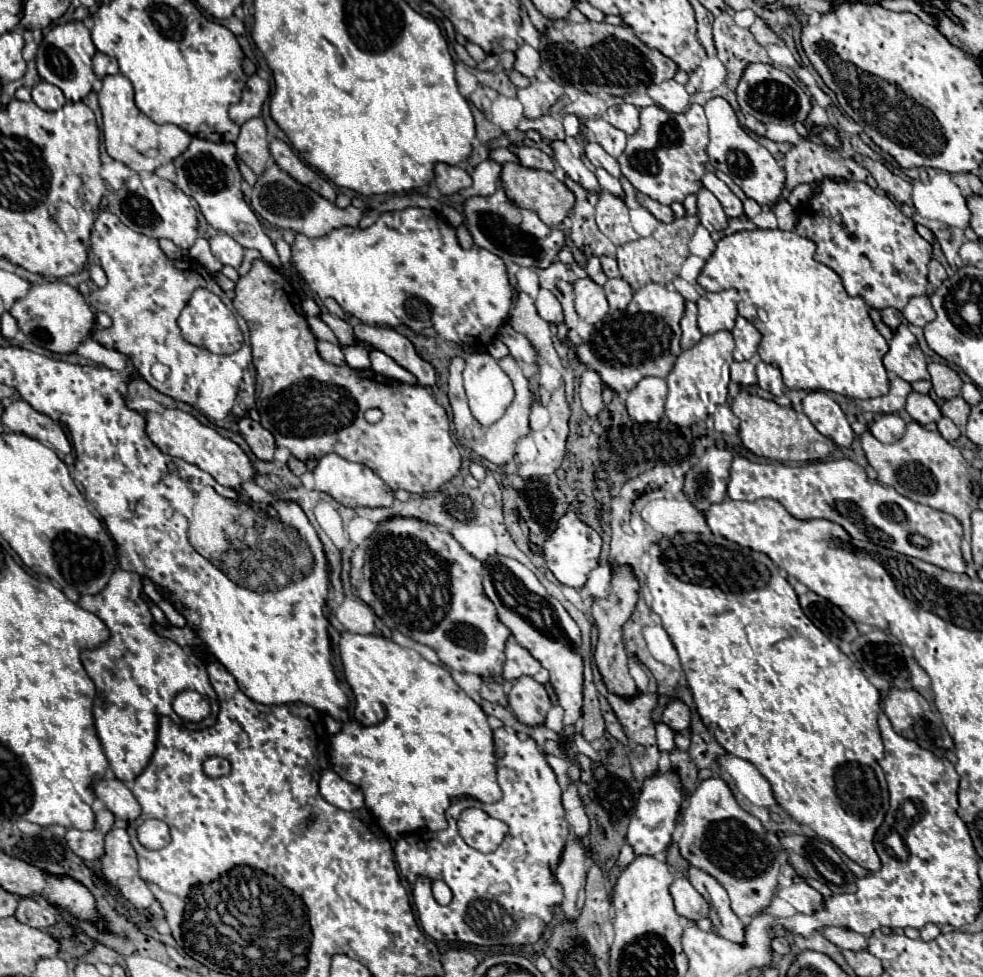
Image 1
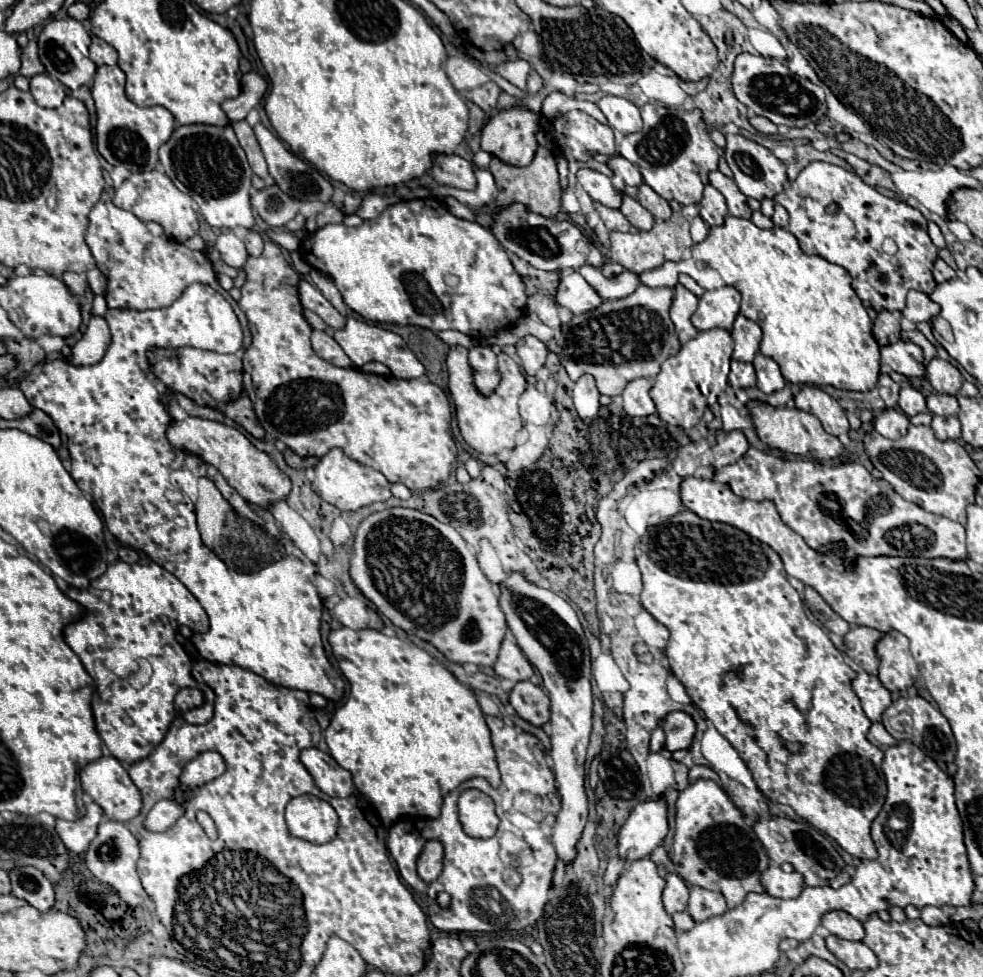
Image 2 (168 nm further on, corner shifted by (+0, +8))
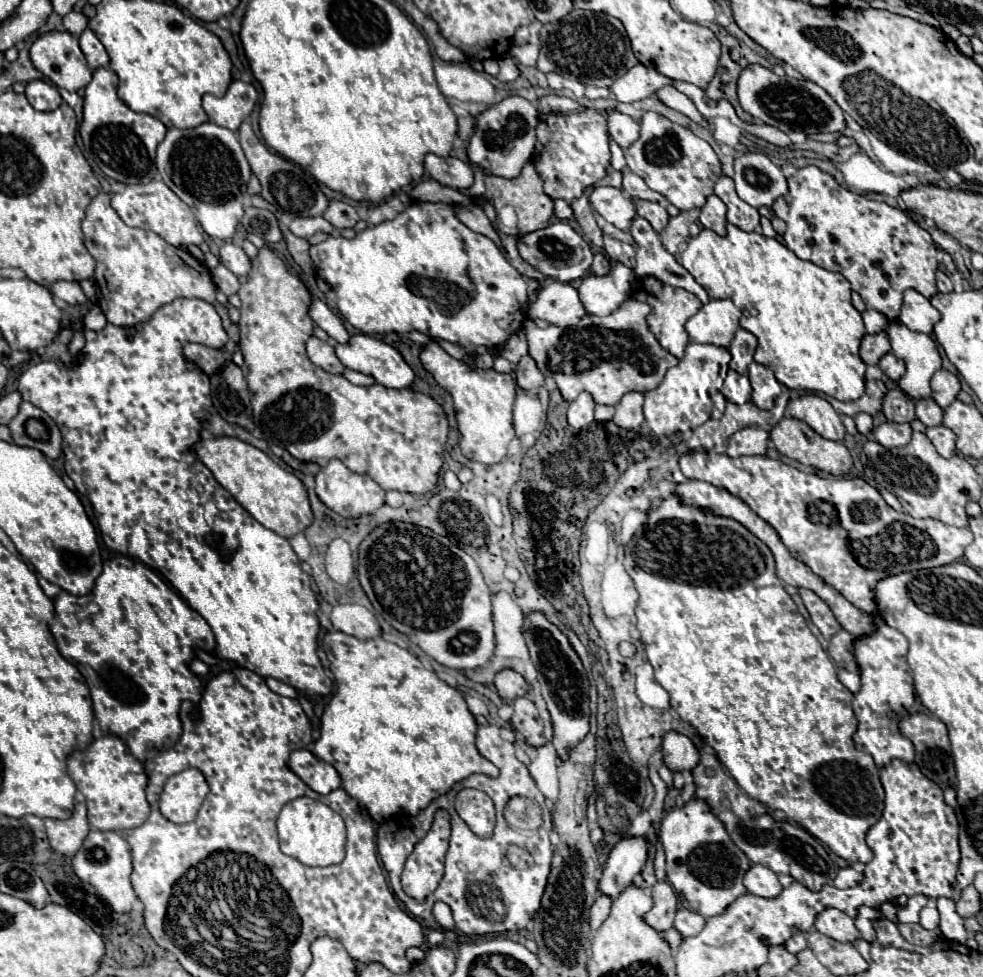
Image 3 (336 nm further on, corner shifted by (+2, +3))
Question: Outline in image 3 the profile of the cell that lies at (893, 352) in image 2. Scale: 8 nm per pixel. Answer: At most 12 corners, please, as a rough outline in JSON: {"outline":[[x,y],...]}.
{"outline":[[892,352],[880,358],[878,366],[890,380],[904,376],[906,364]]}

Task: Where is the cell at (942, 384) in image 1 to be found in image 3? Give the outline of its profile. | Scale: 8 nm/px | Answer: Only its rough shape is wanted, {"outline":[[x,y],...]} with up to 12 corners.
{"outline":[[944,368],[930,380],[932,398],[942,408],[960,392],[960,380]]}

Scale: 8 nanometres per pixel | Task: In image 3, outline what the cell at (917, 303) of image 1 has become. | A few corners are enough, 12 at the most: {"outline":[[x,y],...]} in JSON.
{"outline":[[916,290],[904,292],[900,322],[932,334],[940,312]]}

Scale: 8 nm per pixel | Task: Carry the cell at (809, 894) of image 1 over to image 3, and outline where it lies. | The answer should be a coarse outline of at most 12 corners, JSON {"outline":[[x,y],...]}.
{"outline":[[760,864],[744,876],[754,896],[776,898],[784,890],[776,872]]}

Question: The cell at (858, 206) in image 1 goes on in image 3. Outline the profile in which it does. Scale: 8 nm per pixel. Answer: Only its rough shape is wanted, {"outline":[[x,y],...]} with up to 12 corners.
{"outline":[[816,166],[772,204],[798,258],[894,322],[938,292],[936,244],[904,210]]}

